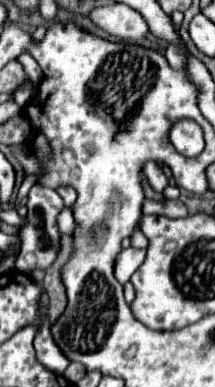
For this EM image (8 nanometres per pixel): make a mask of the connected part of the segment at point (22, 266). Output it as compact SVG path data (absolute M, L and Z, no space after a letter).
M32 186L32 190L28 192L28 224L22 228L22 250L16 258L16 270L18 272L26 272L30 274L34 268L48 268L56 254L58 254L58 228L56 228L56 214L58 210L64 206L60 194L52 188L44 188L44 186Z

